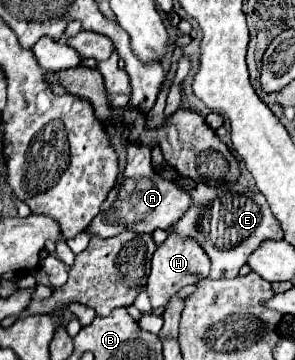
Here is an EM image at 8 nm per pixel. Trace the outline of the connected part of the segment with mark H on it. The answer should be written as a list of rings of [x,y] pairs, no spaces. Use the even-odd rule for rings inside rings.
[[[169,231],[169,237],[161,247],[157,247],[153,261],[151,261],[151,275],[147,281],[147,295],[151,299],[153,309],[165,309],[169,299],[185,285],[195,285],[199,279],[209,277],[211,261],[203,253],[203,249],[197,245],[195,239],[181,239],[173,231]]]

